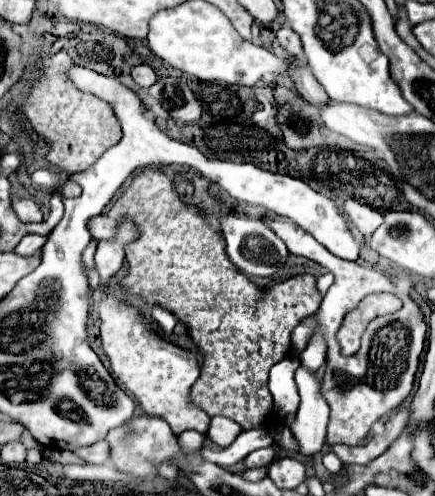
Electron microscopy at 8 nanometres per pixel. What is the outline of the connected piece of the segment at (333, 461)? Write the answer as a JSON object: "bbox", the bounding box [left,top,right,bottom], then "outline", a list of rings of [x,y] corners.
{"bbox":[323,453,343,473],"outline":[[[325,453],[323,455],[323,465],[329,473],[339,473],[339,469],[343,467],[343,463],[339,461],[339,457],[335,453]]]}

